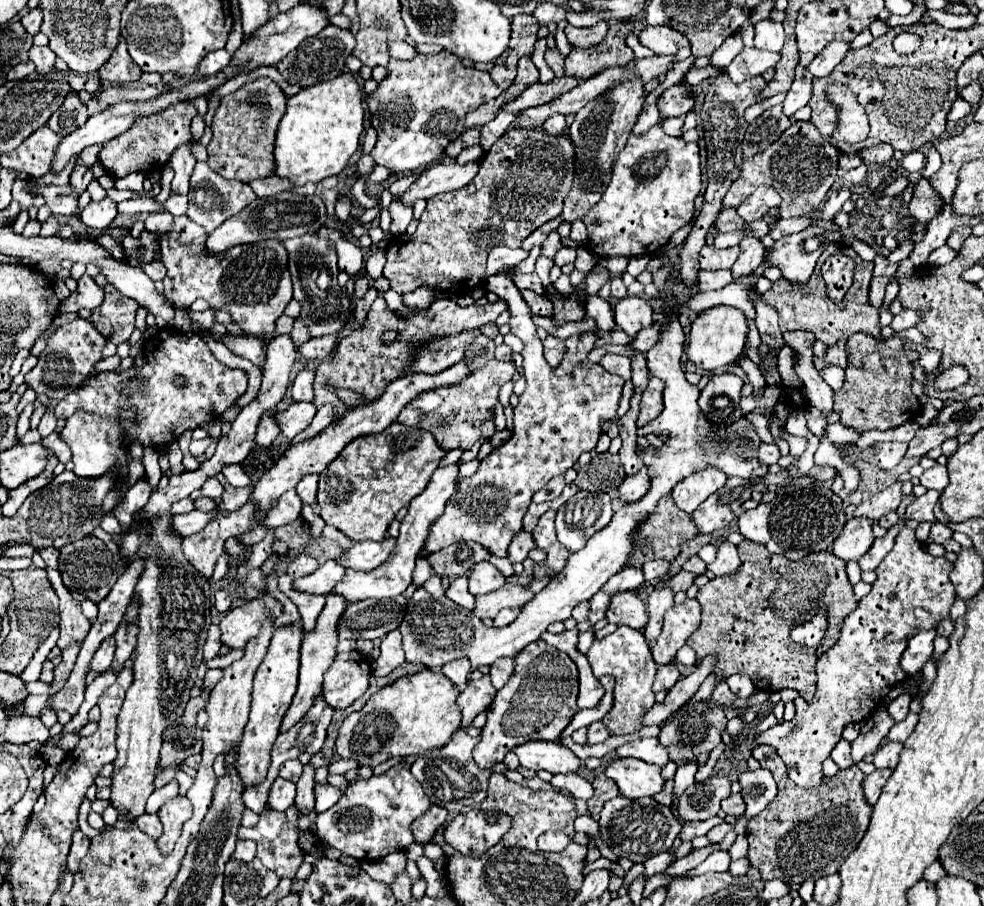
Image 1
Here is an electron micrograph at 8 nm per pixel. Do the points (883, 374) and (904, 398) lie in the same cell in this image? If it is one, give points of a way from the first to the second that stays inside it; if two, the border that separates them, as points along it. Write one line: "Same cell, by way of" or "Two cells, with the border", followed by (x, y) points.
Same cell, by way of (900, 392)

